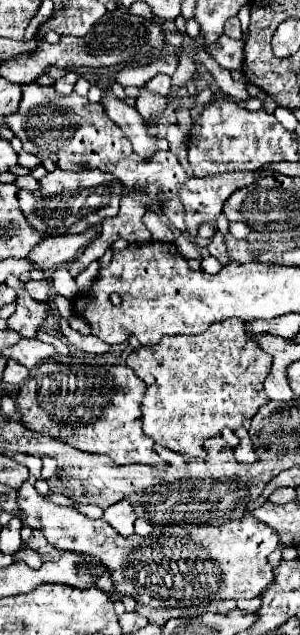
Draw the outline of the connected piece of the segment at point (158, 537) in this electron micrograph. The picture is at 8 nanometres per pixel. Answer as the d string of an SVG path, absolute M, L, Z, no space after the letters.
M23 482L17 488L17 506L19 516L23 522L31 528L39 528L45 532L47 540L57 550L69 550L93 556L99 560L109 572L115 590L121 596L131 596L137 600L137 604L179 604L183 600L191 600L191 606L197 604L209 604L215 600L239 600L239 598L255 598L261 596L261 592L271 584L273 570L267 562L267 556L279 546L279 536L269 530L269 526L263 526L259 520L255 520L251 514L245 514L239 520L227 522L223 526L209 526L209 524L165 524L159 530L153 530L149 536L137 536L123 538L119 532L115 532L105 520L91 520L77 512L73 506L59 506L49 502L41 494L29 494L29 490L35 490L31 482Z

